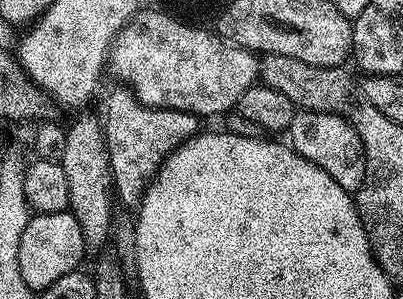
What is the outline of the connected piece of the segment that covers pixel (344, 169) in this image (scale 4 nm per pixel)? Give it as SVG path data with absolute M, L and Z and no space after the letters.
M300 110L292 119L292 125L286 130L286 136L289 136L287 139L295 152L302 154L302 158L314 162L314 166L326 170L326 174L330 174L330 178L334 178L334 182L338 182L342 190L355 194L362 186L364 168L368 160L364 157L362 138L354 130L350 121L342 119L333 112Z

